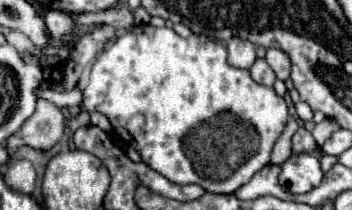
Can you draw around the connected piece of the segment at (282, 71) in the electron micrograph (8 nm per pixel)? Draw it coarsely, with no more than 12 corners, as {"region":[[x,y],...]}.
{"region":[[269,48],[265,60],[279,80],[289,78],[291,60],[283,50]]}

